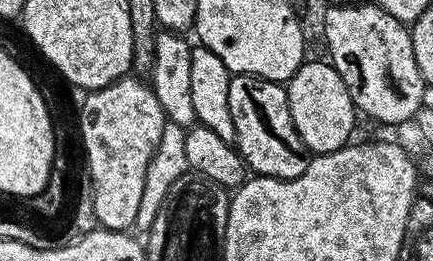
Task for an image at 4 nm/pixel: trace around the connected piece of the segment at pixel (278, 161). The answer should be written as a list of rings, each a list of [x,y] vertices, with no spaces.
[[[235,74],[230,77],[227,104],[231,112],[231,120],[235,124],[235,149],[254,175],[263,178],[298,178],[303,176],[303,172],[307,172],[311,152],[303,144],[303,140],[291,120],[291,108],[288,106],[285,110],[285,146],[283,146],[281,138],[277,134],[265,132],[265,128],[259,122],[257,108],[253,104],[255,94],[249,88],[255,88],[255,86],[265,88],[271,84],[271,80],[254,74]]]

